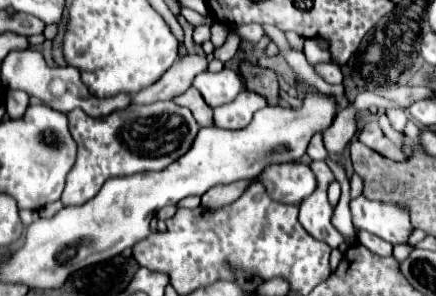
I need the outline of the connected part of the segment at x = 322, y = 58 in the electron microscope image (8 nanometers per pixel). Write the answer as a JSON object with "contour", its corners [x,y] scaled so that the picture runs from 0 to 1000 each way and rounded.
{"contour":[[[706,128],[700,135],[697,182],[713,223],[727,209],[759,209],[757,176],[736,169],[720,132]]]}

